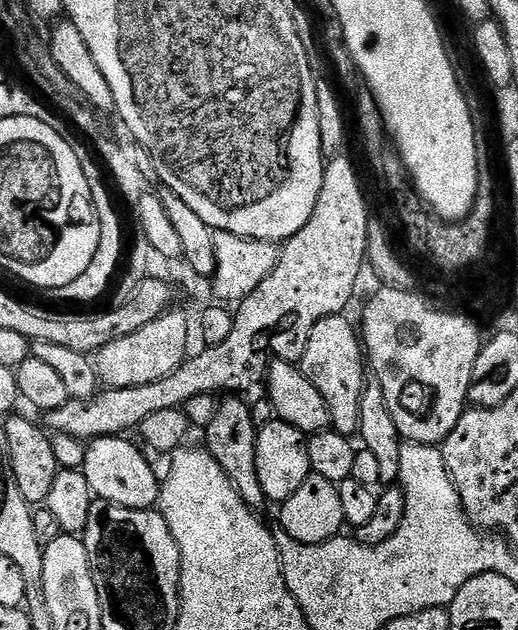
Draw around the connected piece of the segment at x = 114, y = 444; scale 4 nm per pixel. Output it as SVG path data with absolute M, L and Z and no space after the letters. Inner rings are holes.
M103 436L87 445L83 474L92 487L93 497L105 500L105 505L130 510L152 510L160 499L161 477L156 477L152 464L140 453L139 443L131 444L128 438Z

